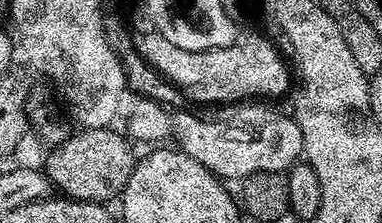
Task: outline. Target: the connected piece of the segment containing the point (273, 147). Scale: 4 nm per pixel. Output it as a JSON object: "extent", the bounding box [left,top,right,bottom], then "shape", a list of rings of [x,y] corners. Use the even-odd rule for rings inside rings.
{"extent":[174,103,304,179],"shape":[[[244,103],[239,106],[240,117],[224,117],[221,121],[207,121],[204,117],[195,117],[192,111],[180,111],[174,117],[174,141],[181,153],[198,159],[221,179],[237,177],[243,179],[255,173],[284,173],[301,160],[304,151],[302,131],[295,116],[279,117],[272,109],[263,109],[260,103]]]}

